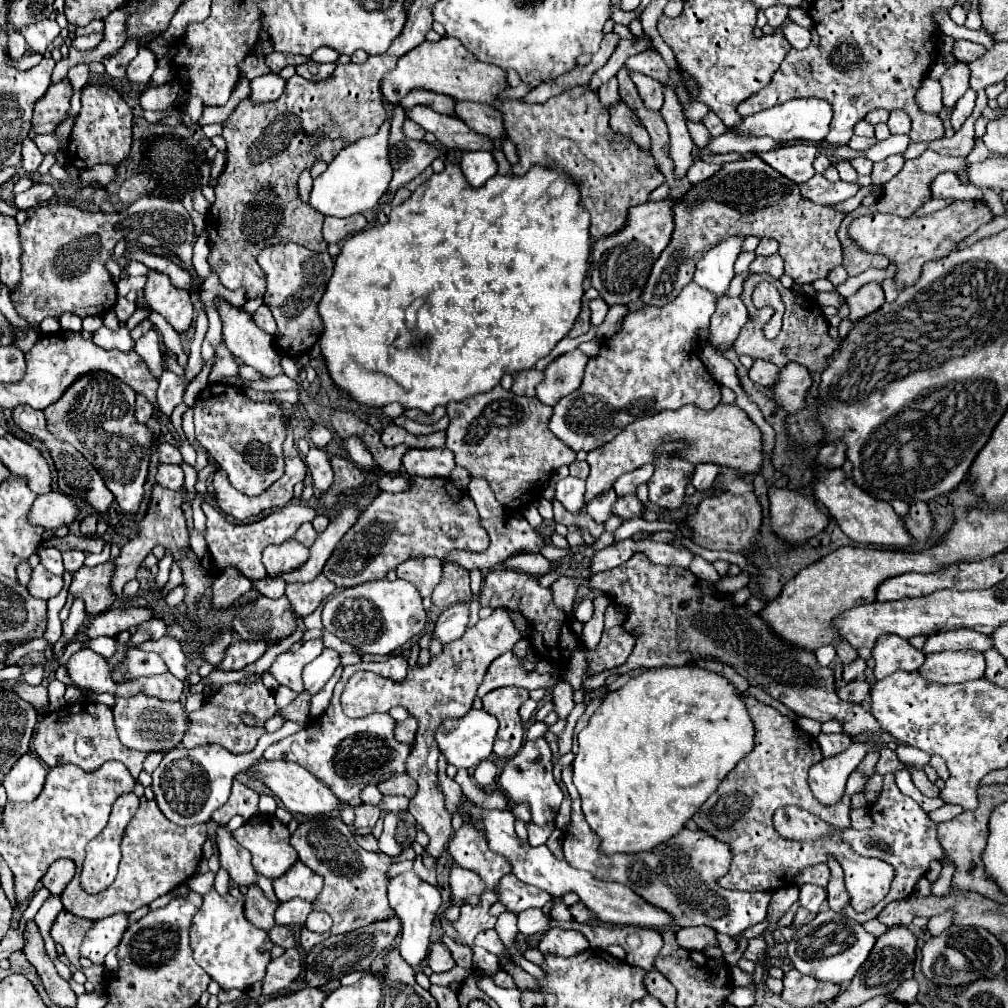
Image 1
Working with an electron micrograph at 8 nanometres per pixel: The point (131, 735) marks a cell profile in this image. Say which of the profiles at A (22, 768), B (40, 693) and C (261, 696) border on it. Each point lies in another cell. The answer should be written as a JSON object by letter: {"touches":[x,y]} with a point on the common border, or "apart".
{"A":"apart","B":"apart","C":{"touches":[186,729]}}

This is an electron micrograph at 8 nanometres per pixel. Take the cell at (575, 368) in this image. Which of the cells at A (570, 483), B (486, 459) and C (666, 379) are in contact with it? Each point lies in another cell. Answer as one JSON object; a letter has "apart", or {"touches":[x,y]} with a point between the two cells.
{"A":"apart","B":{"touches":[542,402]},"C":{"touches":[576,388]}}

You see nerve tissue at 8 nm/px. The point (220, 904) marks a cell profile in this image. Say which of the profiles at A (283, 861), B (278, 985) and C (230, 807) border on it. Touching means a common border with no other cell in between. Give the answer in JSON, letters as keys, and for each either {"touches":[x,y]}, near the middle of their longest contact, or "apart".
{"A":"apart","B":{"touches":[266,968]},"C":"apart"}

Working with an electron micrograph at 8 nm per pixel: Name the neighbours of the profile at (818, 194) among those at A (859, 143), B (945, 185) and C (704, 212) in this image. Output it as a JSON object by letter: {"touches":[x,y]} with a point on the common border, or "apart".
{"A":"apart","B":"apart","C":{"touches":[812,200]}}

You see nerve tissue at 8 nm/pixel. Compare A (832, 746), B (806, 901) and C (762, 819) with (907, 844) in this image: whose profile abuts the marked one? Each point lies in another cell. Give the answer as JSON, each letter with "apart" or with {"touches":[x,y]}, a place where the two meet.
{"A":"apart","B":{"touches":[826,896]},"C":{"touches":[866,857]}}

